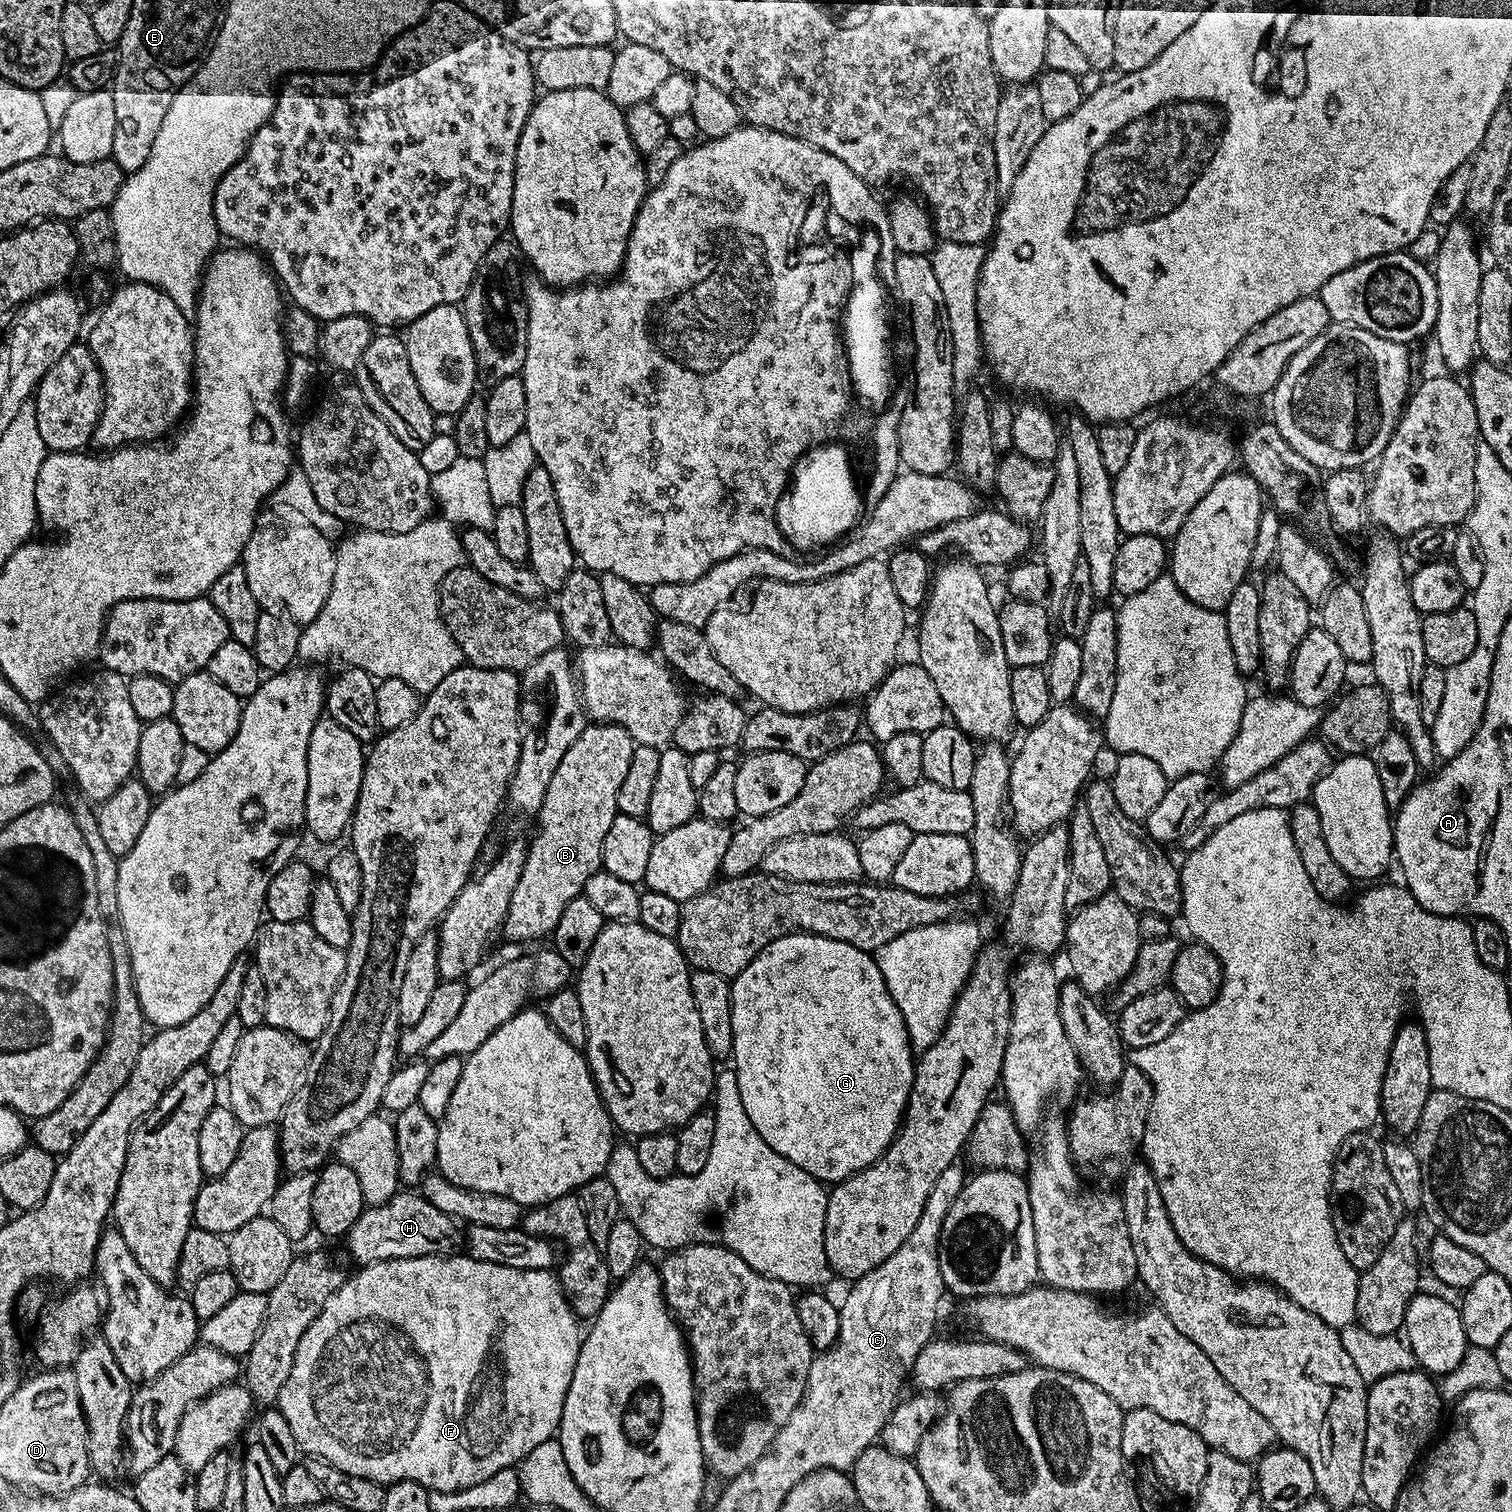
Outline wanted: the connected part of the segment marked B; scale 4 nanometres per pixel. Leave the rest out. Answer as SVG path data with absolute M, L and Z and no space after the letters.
M592 722L582 730L582 734L578 734L578 742L566 750L562 762L558 762L558 770L554 770L554 778L550 778L546 798L542 798L538 813L540 825L536 828L536 837L528 844L526 866L522 866L522 878L518 878L518 886L514 886L514 898L510 898L508 913L502 925L503 935L508 935L512 940L551 937L552 931L558 926L558 918L562 918L562 910L566 910L566 906L570 906L570 902L583 893L586 878L601 871L602 842L606 838L606 830L610 830L610 822L614 822L618 814L618 790L626 779L630 754L634 754L636 745L632 735L622 726Z

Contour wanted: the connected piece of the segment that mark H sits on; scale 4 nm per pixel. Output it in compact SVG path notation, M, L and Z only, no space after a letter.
M400 1190L390 1197L387 1204L365 1207L358 1222L350 1226L346 1243L349 1254L360 1266L377 1264L383 1260L409 1260L419 1256L448 1258L461 1251L462 1228L453 1217L442 1214L438 1206L430 1206L430 1202L426 1202L419 1191Z

